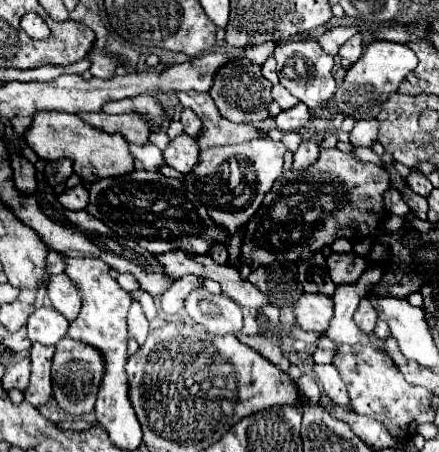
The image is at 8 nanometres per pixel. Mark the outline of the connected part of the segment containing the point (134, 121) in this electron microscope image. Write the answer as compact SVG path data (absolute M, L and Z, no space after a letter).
M104 111L98 113L80 113L88 125L98 127L106 133L120 133L128 143L148 143L150 137L150 125L140 113L122 113L122 115L108 115Z

